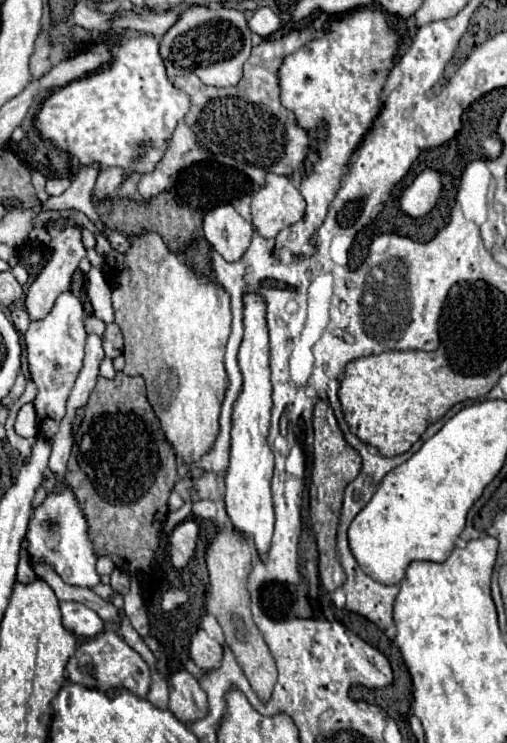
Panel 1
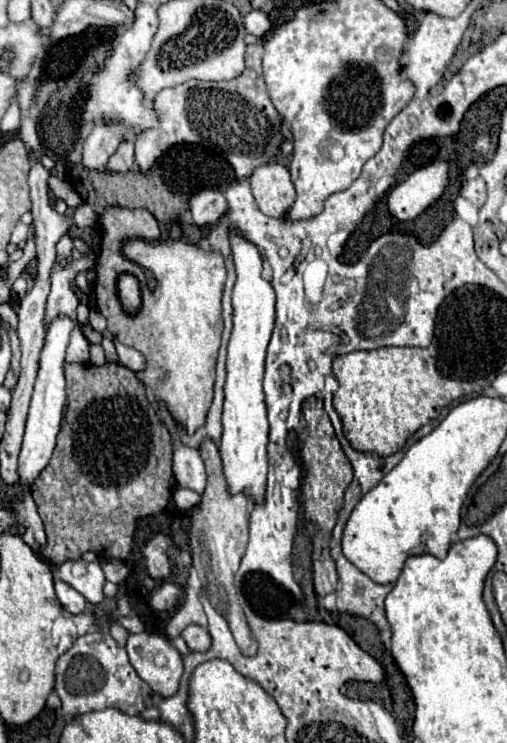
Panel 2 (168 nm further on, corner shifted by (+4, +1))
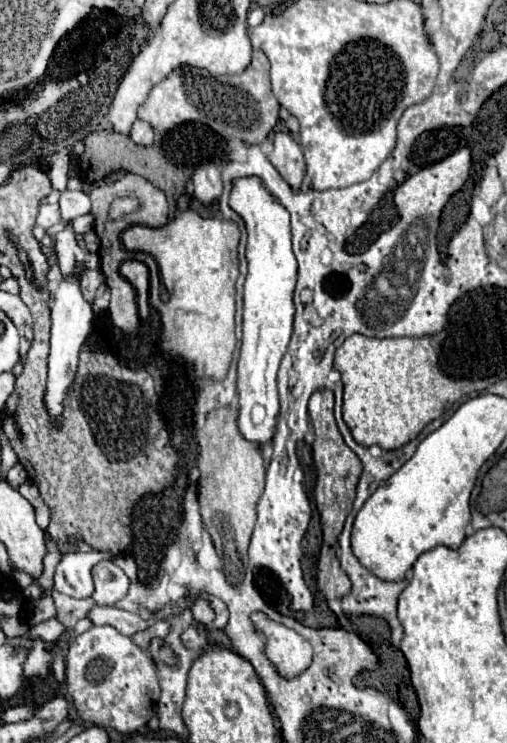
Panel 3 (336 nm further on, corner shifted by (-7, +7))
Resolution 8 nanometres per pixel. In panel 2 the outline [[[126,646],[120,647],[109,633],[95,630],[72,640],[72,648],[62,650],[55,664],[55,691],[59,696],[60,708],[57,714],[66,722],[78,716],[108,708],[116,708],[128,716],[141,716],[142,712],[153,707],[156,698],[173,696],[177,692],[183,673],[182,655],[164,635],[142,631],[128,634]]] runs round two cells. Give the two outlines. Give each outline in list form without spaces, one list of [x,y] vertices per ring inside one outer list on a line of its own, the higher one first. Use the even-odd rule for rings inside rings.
[[[95,630],[91,633],[83,634],[72,640],[72,648],[66,652],[62,650],[61,655],[55,664],[55,691],[59,696],[60,708],[57,714],[66,722],[78,716],[108,708],[116,708],[128,716],[141,716],[142,712],[156,703],[155,692],[150,685],[138,676],[134,666],[129,660],[125,647],[120,647],[109,633],[102,633]]]
[[[147,630],[140,632],[140,634],[130,632],[127,639],[125,648],[138,676],[150,685],[156,698],[173,696],[173,693],[178,690],[183,673],[182,655],[176,647],[164,635],[151,633]]]

